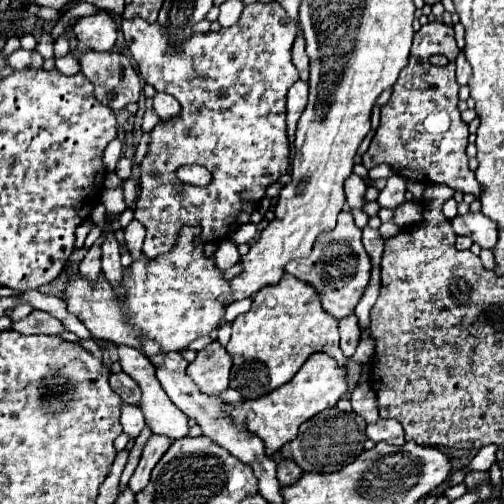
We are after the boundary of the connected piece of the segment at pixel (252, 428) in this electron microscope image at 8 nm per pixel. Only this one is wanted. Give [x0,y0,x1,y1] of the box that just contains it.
[224,354,346,456]

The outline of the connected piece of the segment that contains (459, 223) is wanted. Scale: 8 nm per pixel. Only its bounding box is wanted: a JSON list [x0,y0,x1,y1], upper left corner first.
[452,212,498,248]

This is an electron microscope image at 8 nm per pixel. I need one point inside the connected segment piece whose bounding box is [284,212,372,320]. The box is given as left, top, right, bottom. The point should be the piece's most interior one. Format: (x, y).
(338, 267)

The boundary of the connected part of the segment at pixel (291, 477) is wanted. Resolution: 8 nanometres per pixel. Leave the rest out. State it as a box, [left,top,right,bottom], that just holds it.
[278,458,302,486]

